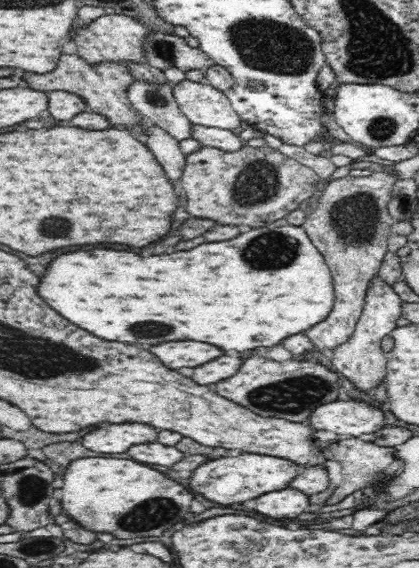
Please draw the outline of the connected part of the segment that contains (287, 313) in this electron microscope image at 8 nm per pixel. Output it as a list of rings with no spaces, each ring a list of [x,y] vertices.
[[[281,222],[273,223],[262,228],[246,228],[241,234],[238,234],[230,241],[224,243],[202,243],[190,251],[178,251],[172,255],[152,255],[152,257],[140,257],[132,251],[112,251],[112,249],[92,249],[92,251],[72,251],[60,255],[56,261],[50,263],[46,269],[46,277],[42,277],[40,291],[42,299],[54,307],[60,315],[64,315],[68,321],[74,325],[94,333],[96,337],[108,339],[108,341],[122,341],[122,343],[150,343],[158,345],[168,339],[190,339],[190,341],[202,341],[202,343],[212,343],[220,347],[222,351],[250,351],[256,347],[272,347],[284,341],[290,335],[304,333],[306,329],[314,327],[316,323],[324,321],[328,313],[332,311],[335,300],[333,279],[329,267],[321,253],[318,253],[316,246],[310,241],[304,227],[292,226]]]

